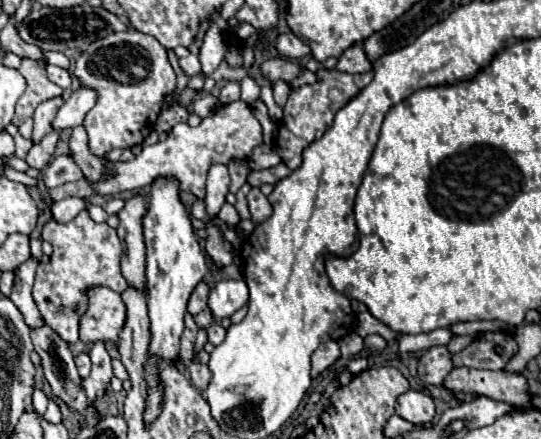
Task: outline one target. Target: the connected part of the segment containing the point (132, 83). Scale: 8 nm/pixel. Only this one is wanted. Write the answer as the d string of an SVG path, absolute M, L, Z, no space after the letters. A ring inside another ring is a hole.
M139 30L115 32L91 42L91 46L77 58L73 72L83 86L91 86L99 92L97 106L89 110L83 122L93 154L141 144L155 126L165 94L175 88L175 72L167 60L167 50L157 38Z

